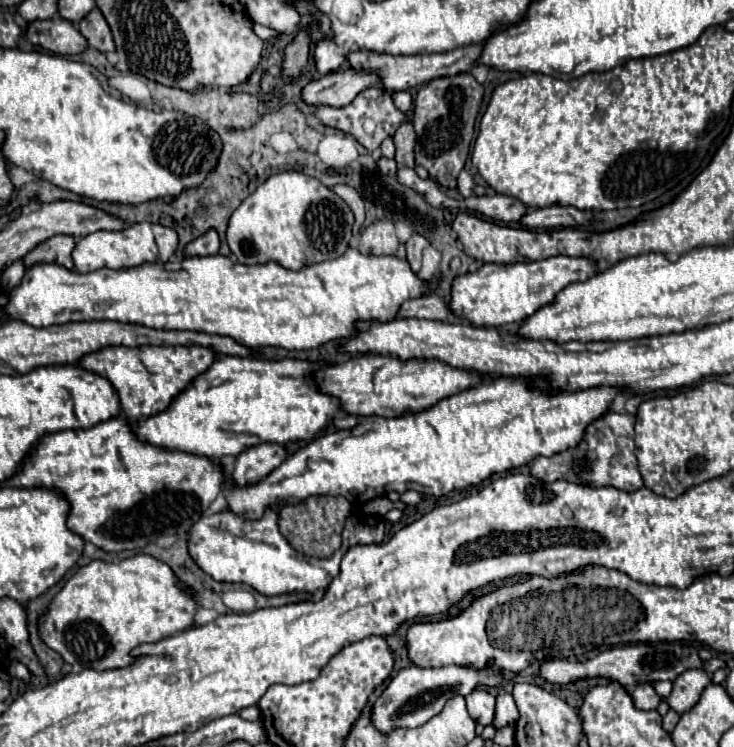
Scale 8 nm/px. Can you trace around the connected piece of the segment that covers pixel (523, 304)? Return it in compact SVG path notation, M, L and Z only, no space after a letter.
M552 256L534 262L514 262L514 264L484 264L480 270L458 276L452 284L450 308L456 316L470 320L476 326L504 326L520 324L530 318L540 306L548 306L556 300L556 294L568 284L584 282L602 268L592 258L572 258L572 256Z

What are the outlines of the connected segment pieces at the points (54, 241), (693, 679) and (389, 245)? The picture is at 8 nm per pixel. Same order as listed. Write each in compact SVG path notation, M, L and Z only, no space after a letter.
M52 236L24 256L24 268L32 268L40 262L44 262L44 264L52 262L52 264L64 266L66 270L74 270L72 258L70 258L72 248L74 248L72 236Z
M698 668L698 670L686 670L684 674L680 674L680 678L676 678L672 684L672 694L668 696L668 704L672 710L676 710L678 714L686 714L688 710L692 710L692 706L696 706L696 702L700 700L700 694L704 692L704 688L710 684L710 676Z
M382 218L374 224L370 224L364 234L360 236L360 244L358 250L362 254L376 254L376 256L384 256L384 254L396 254L398 250L398 236L396 236L396 226L390 218Z

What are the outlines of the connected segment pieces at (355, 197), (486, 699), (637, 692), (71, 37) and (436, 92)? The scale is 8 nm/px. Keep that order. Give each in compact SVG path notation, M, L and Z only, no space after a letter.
M344 184L336 186L334 192L336 192L336 194L348 204L348 208L354 212L354 226L352 226L352 230L354 230L354 236L358 238L358 236L360 236L360 230L362 230L362 224L364 224L364 202L362 202L362 196L360 196L354 188L344 186Z
M480 688L474 690L472 694L466 696L466 704L468 704L468 712L474 718L474 722L482 724L482 726L490 726L494 720L494 696Z
M638 684L632 690L632 700L638 710L656 710L660 704L660 696L654 692L652 684Z
M54 16L50 20L32 22L26 30L26 38L32 44L42 46L44 50L50 50L60 56L80 54L88 48L88 42L80 34L80 30L72 22L60 16Z
M460 72L448 78L434 78L416 94L412 120L416 132L416 164L424 166L430 178L444 188L456 186L456 176L466 164L482 96L484 88L474 80L470 72Z

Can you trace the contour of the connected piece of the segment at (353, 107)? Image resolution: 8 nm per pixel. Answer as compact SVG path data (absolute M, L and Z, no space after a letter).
M368 88L364 92L360 92L356 96L356 100L348 106L342 106L342 108L334 108L334 106L318 106L314 116L324 124L324 126L330 126L330 128L338 128L342 132L348 132L352 134L366 150L376 150L380 148L380 142L386 138L386 136L394 136L396 128L402 124L404 120L404 114L394 106L390 94L382 88Z

